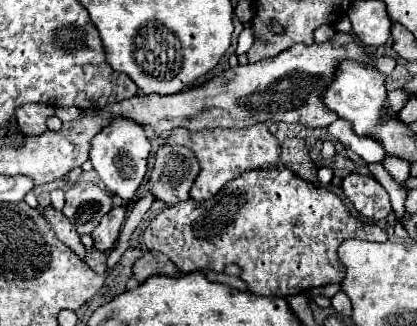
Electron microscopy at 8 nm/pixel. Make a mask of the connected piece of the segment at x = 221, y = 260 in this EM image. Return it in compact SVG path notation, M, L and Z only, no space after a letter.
M288 168L276 170L250 170L240 178L228 182L214 198L196 202L192 198L168 206L158 214L144 230L144 244L148 250L158 250L166 254L178 272L212 270L216 274L224 272L224 266L234 262L242 268L242 278L248 280L248 288L260 296L292 296L310 288L342 282L344 268L338 262L336 250L346 238L386 242L386 230L368 222L354 218L342 200L326 188L318 188Z

